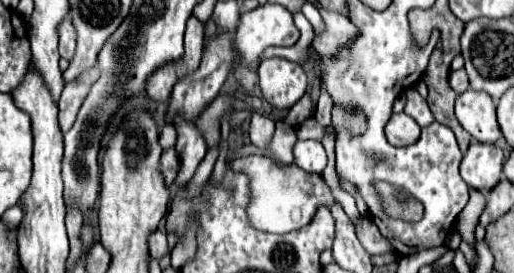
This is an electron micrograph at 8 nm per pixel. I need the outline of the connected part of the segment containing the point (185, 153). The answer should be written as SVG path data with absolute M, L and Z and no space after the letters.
M194 122L186 124L186 128L178 132L176 152L180 156L180 172L176 176L176 184L188 184L206 156L206 142L196 130Z

